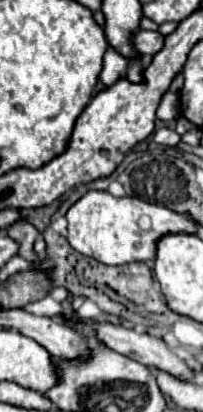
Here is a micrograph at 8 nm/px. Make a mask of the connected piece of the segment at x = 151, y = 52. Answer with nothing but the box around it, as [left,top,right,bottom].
[135,30,165,56]

